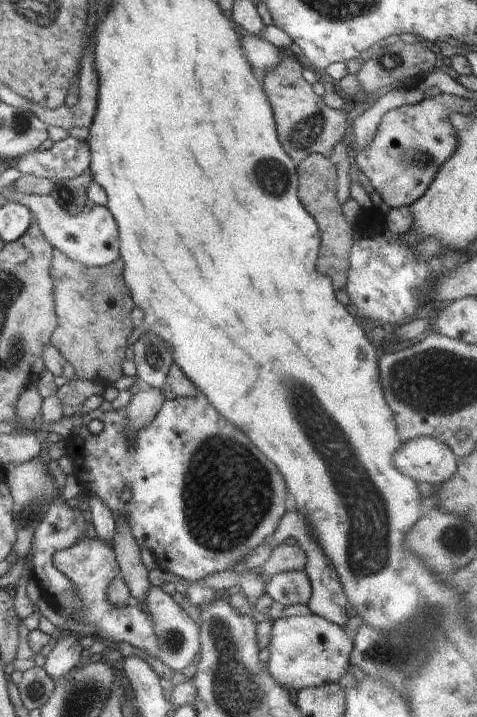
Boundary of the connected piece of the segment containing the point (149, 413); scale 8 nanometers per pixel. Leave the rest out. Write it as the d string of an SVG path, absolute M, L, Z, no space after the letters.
M148 387L133 394L126 406L129 427L136 432L145 424L151 423L158 414L163 402L166 400L162 394L163 389Z

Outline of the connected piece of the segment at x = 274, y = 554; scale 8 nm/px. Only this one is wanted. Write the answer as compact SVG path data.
M280 543L271 550L271 555L261 566L259 572L273 577L286 571L304 571L306 564L307 554L302 547L298 544Z

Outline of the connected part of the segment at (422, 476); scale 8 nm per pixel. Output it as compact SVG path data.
M415 436L396 450L394 466L417 483L426 482L438 487L452 478L457 460L445 442L431 436Z

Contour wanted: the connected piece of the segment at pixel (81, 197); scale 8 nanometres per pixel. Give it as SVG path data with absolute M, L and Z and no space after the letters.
M90 169L73 179L55 179L50 196L68 212L80 212L86 204L87 188L93 181Z

